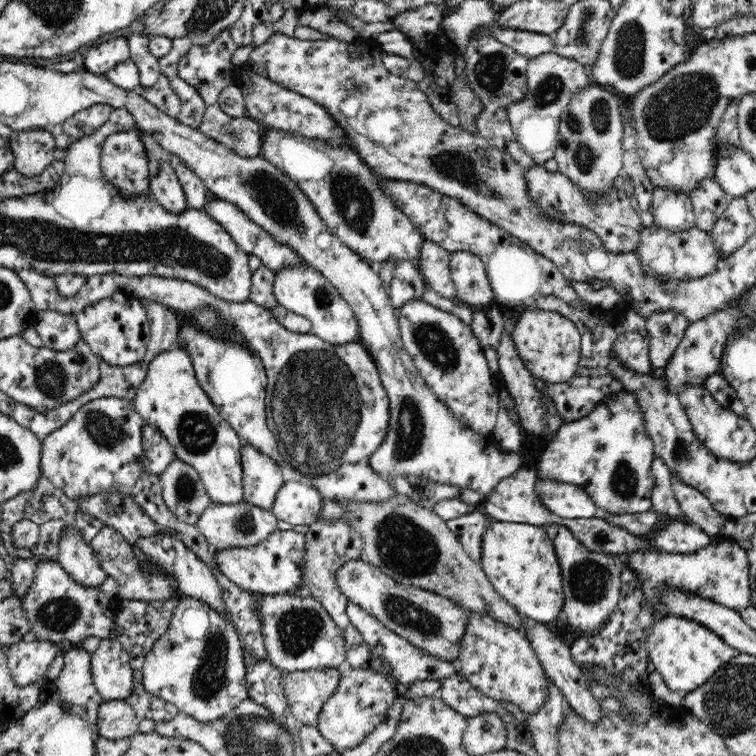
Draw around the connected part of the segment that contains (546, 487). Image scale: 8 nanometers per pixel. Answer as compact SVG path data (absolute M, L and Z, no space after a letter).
M538 473L536 480L534 492L550 512L562 518L597 516L597 506L582 487L543 478Z

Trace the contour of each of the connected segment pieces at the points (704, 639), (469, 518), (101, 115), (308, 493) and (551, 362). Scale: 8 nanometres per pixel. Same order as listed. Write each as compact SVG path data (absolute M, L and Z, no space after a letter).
M672 614L658 620L650 628L647 637L646 647L651 668L660 672L670 690L681 694L702 686L718 669L740 653L702 623Z
M475 507L470 513L458 518L447 520L445 524L448 529L456 535L458 542L462 544L464 550L476 561L482 558L482 534L486 531L486 526L490 522L486 514Z
M94 104L73 114L63 123L49 129L58 149L67 149L73 142L94 134L109 118L114 108L108 104Z
M286 481L276 492L271 511L278 520L291 525L309 526L316 522L322 508L322 496L314 485L299 481Z
M541 309L522 312L510 330L510 339L522 364L541 384L564 383L570 380L579 367L580 333L574 322L558 312Z

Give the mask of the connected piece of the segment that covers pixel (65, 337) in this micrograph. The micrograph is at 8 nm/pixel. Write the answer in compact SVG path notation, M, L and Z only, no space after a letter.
M54 310L40 311L34 328L46 349L69 351L81 339L74 316Z

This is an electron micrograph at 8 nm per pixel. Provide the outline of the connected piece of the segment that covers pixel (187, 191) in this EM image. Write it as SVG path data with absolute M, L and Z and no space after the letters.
M171 155L170 164L178 177L178 181L180 181L180 185L182 185L184 195L186 195L186 208L201 210L202 206L206 204L206 200L211 198L209 190L179 156Z

